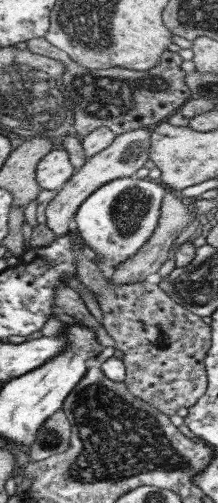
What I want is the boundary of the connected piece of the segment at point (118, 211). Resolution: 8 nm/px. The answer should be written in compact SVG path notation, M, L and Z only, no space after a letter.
M129 176L106 182L79 204L73 225L85 246L99 257L96 264L104 273L110 272L123 259L129 259L147 241L158 223L164 194L164 187L158 181Z

